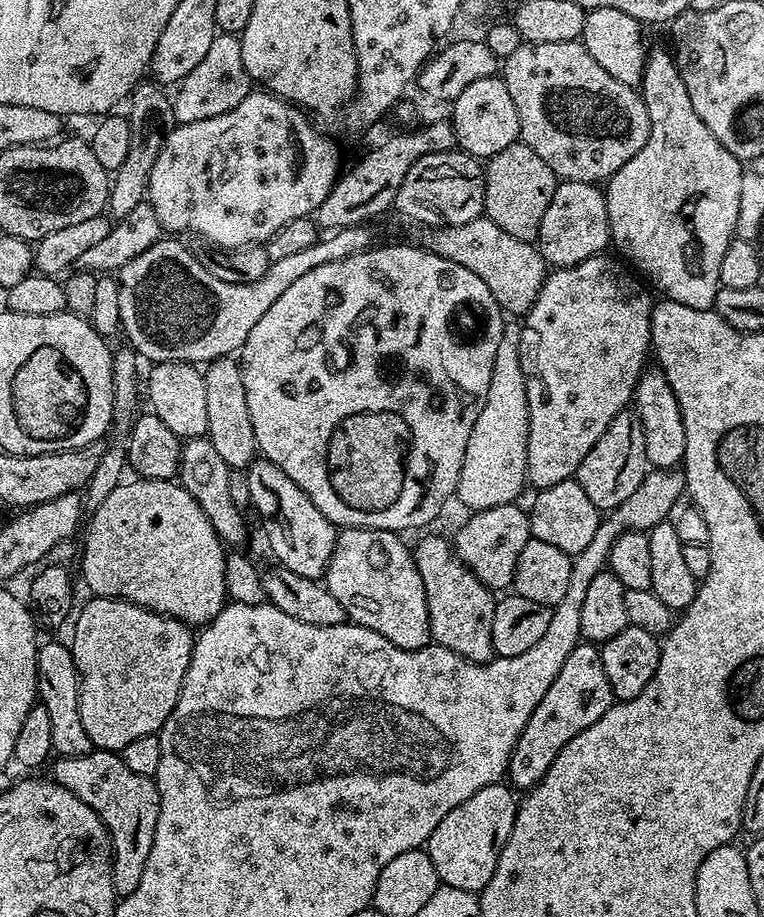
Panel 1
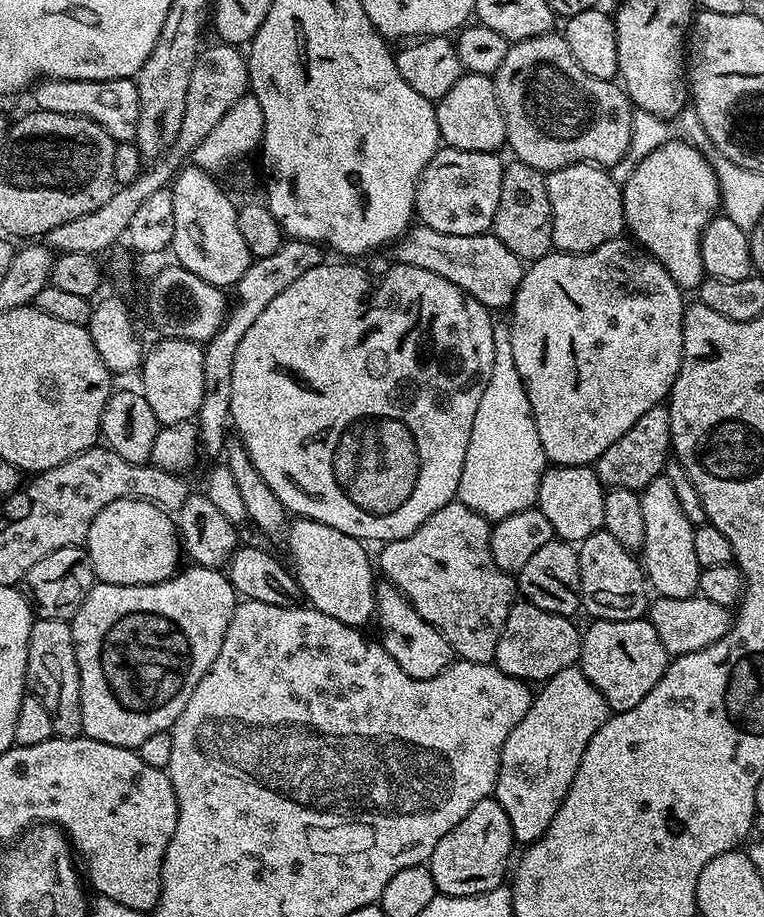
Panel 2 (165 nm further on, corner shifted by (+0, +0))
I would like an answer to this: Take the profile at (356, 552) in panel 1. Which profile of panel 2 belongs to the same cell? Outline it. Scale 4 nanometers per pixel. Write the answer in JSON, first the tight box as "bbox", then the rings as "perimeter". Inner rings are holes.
{"bbox":[374,582,454,678],"perimeter":[[[387,582],[377,583],[374,588],[374,599],[375,619],[378,624],[380,620],[378,639],[390,654],[390,658],[394,658],[394,662],[398,662],[398,666],[402,666],[402,670],[406,670],[410,678],[434,678],[453,663],[454,653],[450,642],[446,642],[446,638],[442,638],[442,634],[438,634],[438,630],[434,630],[434,626],[430,626],[430,622],[426,622],[426,618],[422,618],[422,614],[418,614],[414,606],[410,606],[410,602],[394,585]]]}

